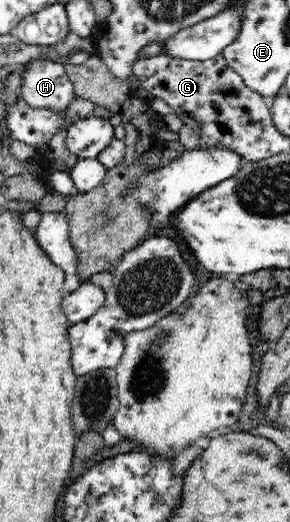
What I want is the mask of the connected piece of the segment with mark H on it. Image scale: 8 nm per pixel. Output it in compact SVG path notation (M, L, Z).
M35 59L24 65L22 72L22 86L20 86L21 98L32 108L47 108L52 113L58 113L66 117L70 102L76 97L74 94L74 85L68 79L64 61L54 63L50 60Z

